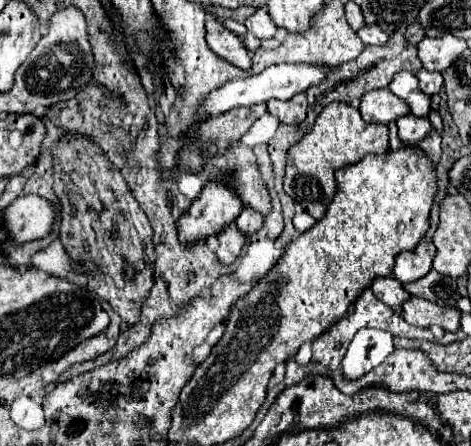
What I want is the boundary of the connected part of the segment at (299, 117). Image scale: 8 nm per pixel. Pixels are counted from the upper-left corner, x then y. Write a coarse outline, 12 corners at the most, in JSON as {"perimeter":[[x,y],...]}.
{"perimeter":[[306,94],[268,100],[268,112],[284,124],[302,124]]}

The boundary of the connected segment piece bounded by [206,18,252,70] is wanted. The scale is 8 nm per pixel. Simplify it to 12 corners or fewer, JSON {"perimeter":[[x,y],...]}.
{"perimeter":[[214,18],[206,20],[208,48],[250,70],[244,42]]}

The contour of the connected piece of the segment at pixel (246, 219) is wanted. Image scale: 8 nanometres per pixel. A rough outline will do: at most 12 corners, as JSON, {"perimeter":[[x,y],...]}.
{"perimeter":[[244,206],[236,218],[248,236],[262,228],[260,212]]}

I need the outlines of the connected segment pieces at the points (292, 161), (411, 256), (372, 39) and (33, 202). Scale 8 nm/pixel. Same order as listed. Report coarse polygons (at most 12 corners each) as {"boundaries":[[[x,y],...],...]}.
{"boundaries":[[[332,102],[288,150],[284,192],[312,218],[334,172],[388,152],[388,126]],[[420,240],[396,256],[394,276],[404,284],[430,272],[436,248]],[[366,24],[358,30],[364,44],[384,44],[388,34]],[[24,194],[4,210],[16,244],[44,238],[56,208]]]}

